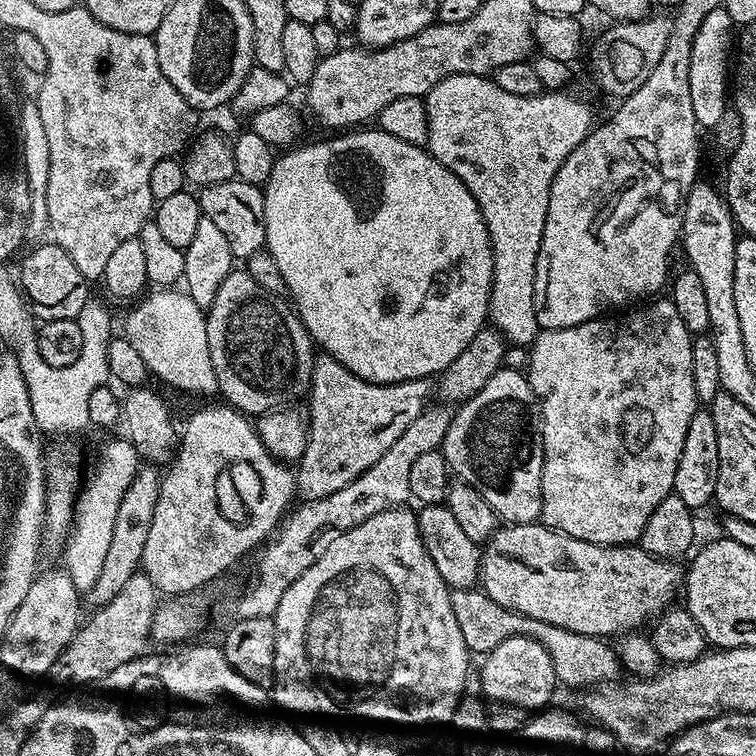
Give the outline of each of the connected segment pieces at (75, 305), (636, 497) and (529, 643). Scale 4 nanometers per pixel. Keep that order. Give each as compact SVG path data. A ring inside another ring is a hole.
M40 242L36 248L20 264L18 283L24 299L30 305L30 311L37 321L75 320L79 317L82 306L90 299L89 281L74 266L70 254L62 250L54 242Z
M653 299L653 304L648 304L645 308L640 308L637 312L632 312L624 321L619 324L616 320L604 320L605 318L597 318L587 320L573 328L550 328L540 330L536 333L535 340L530 345L528 352L528 366L526 375L530 386L534 390L540 409L540 437L544 443L544 461L542 462L542 510L540 511L540 520L546 527L554 529L555 532L564 532L568 536L573 536L579 540L586 542L594 542L595 544L626 544L635 545L639 541L642 534L642 526L646 526L646 518L650 518L650 514L654 514L658 502L662 502L662 498L673 495L674 492L674 474L678 470L678 458L682 458L682 442L686 442L686 430L690 426L690 418L694 418L694 414L698 410L698 401L694 394L694 370L690 370L690 358L692 357L692 341L693 333L689 332L686 322L682 322L682 318L678 314L678 310L674 310L671 299L664 300Z
M506 638L506 642L494 646L494 650L487 653L483 660L484 669L480 672L479 691L500 708L513 708L516 712L528 712L527 714L535 713L547 705L544 703L551 698L552 691L558 688L554 662L550 662L550 654L534 638Z

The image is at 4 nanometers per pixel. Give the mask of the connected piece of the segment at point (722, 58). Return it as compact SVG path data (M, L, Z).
M721 6L706 14L706 19L702 21L698 28L698 34L694 38L690 56L690 102L693 103L697 125L706 130L711 130L714 124L719 121L722 111L728 107L730 100L730 63L734 48L735 30L736 25L730 18L729 12Z

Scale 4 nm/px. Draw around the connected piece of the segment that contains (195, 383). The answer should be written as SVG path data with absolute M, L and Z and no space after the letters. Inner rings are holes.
M176 288L163 289L153 291L154 294L150 295L148 298L143 297L128 314L124 322L124 330L122 330L124 337L134 346L134 349L138 351L138 354L142 356L149 373L155 378L155 376L162 380L164 383L168 384L172 388L176 388L182 392L188 392L190 394L212 394L215 395L218 390L217 386L217 374L214 372L214 364L210 357L210 346L207 341L206 335L206 312L205 309L201 308L192 298L185 292Z

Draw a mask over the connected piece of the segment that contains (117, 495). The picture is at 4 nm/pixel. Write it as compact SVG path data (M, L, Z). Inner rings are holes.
M127 439L112 440L100 452L100 461L96 464L96 469L92 472L92 477L87 477L82 491L76 502L76 514L74 523L66 537L64 548L63 567L68 573L70 582L74 582L76 589L81 594L86 594L98 582L98 574L102 574L102 566L106 562L106 554L110 547L110 537L114 534L114 518L118 515L118 506L122 506L122 496L132 482L136 472L141 468L142 461L140 455L134 450L134 446L128 443Z

